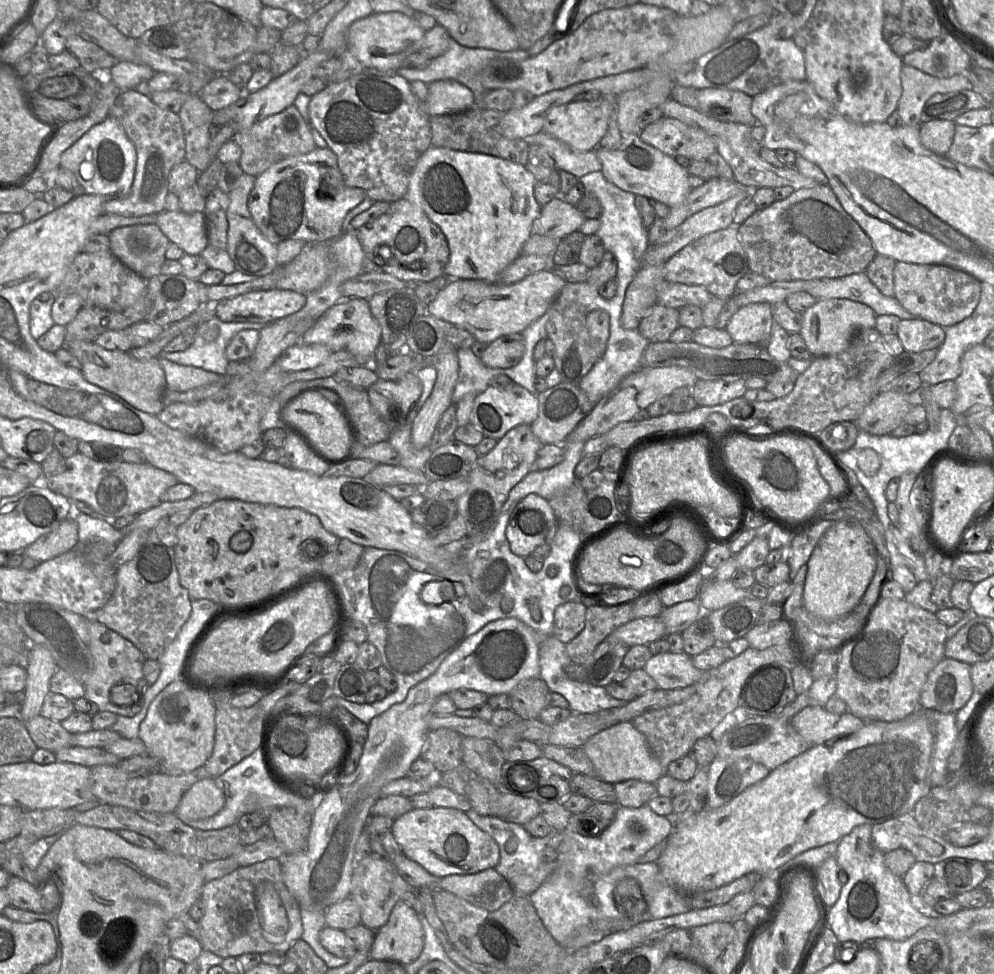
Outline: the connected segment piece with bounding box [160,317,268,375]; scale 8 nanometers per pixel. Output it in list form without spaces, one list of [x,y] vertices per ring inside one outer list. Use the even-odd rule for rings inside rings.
[[[214,317],[198,325],[195,340],[188,349],[172,353],[162,351],[160,356],[176,364],[225,375],[229,363],[225,350],[233,336],[247,329],[261,331],[267,325],[250,322],[227,323]]]

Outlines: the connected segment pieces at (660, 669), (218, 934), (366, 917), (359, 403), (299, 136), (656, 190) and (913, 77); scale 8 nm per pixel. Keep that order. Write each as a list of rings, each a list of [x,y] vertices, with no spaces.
[[[669,651],[652,655],[643,669],[653,678],[660,689],[676,689],[693,685],[705,672],[697,669],[692,663],[692,657],[685,652],[671,653]]]
[[[267,859],[205,882],[201,899],[205,913],[199,920],[200,943],[222,958],[245,953],[286,953],[303,934],[300,907],[288,890],[279,859]]]
[[[371,852],[366,854],[354,866],[350,897],[360,907],[361,922],[374,931],[386,924],[392,908],[398,901],[403,900],[406,893],[417,892],[417,890],[418,888],[414,888],[399,875],[387,856],[379,856]]]
[[[335,376],[290,383],[278,394],[279,403],[300,389],[312,385],[328,386],[337,390],[356,426],[357,439],[363,446],[368,447],[389,440],[392,431],[372,406],[367,390],[355,387]]]
[[[293,105],[278,114],[274,114],[256,122],[251,128],[238,131],[233,136],[235,142],[241,147],[242,154],[239,160],[244,173],[254,177],[263,173],[274,163],[291,156],[307,154],[316,145],[311,131],[304,118]]]
[[[639,133],[623,134],[618,149],[610,150],[598,146],[595,151],[601,160],[604,177],[625,191],[648,199],[654,198],[674,207],[681,204],[692,190],[687,169],[672,156],[643,142]]]
[[[903,64],[900,71],[902,94],[897,111],[905,125],[920,127],[925,103],[938,93],[972,90],[972,84],[964,73],[948,78],[928,75],[912,66]]]

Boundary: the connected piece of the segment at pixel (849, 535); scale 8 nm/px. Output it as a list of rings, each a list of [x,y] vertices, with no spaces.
[[[837,521],[821,537],[809,561],[803,590],[803,605],[823,620],[849,614],[863,598],[877,567],[877,552],[865,530],[854,523]]]

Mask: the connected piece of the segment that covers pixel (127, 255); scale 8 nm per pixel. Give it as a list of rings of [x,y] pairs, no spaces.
[[[156,224],[114,229],[108,235],[111,253],[145,280],[161,274],[169,239]]]

